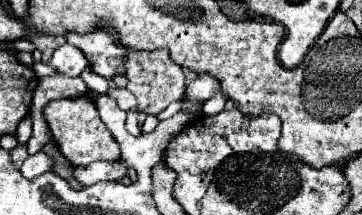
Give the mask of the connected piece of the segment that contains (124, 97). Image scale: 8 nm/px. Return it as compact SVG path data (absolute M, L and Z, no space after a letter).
M114 87L114 89L110 91L110 97L112 97L112 99L116 99L118 107L120 107L120 109L124 109L124 111L136 109L136 105L138 105L136 97L134 97L134 95L130 95L130 93L128 93L128 89L120 89L120 87Z

